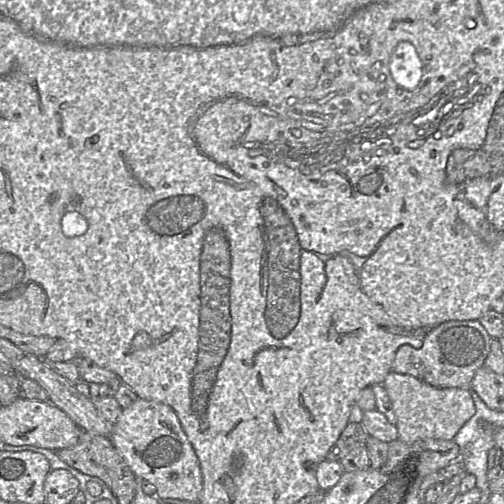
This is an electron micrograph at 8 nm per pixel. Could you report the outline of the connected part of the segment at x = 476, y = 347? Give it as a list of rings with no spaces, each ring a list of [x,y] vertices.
[[[451,320],[444,322],[423,338],[420,346],[402,345],[396,351],[391,370],[400,374],[408,374],[437,388],[470,389],[476,371],[484,364],[491,350],[492,338],[479,320]]]

